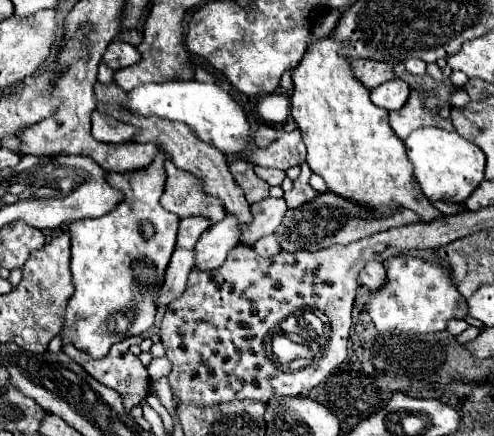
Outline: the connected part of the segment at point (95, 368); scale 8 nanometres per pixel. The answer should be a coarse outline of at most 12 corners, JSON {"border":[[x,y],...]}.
{"border":[[138,337],[92,359],[62,339],[62,351],[96,381],[118,391],[130,409],[148,395],[150,377],[128,351]]}

